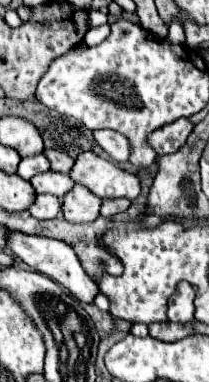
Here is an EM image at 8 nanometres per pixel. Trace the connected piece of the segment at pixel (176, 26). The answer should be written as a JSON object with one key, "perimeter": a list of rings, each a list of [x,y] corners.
{"perimeter":[[[173,17],[169,21],[169,35],[167,35],[169,43],[185,43],[185,31],[183,31],[183,21],[179,17]]]}

